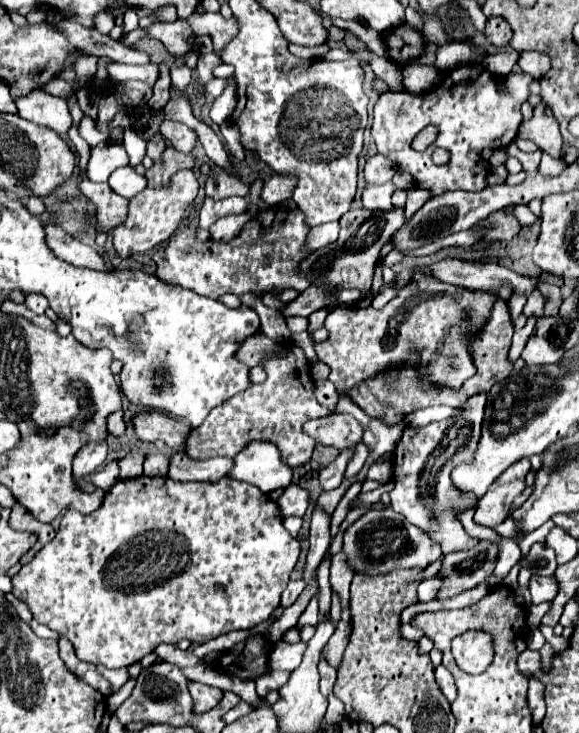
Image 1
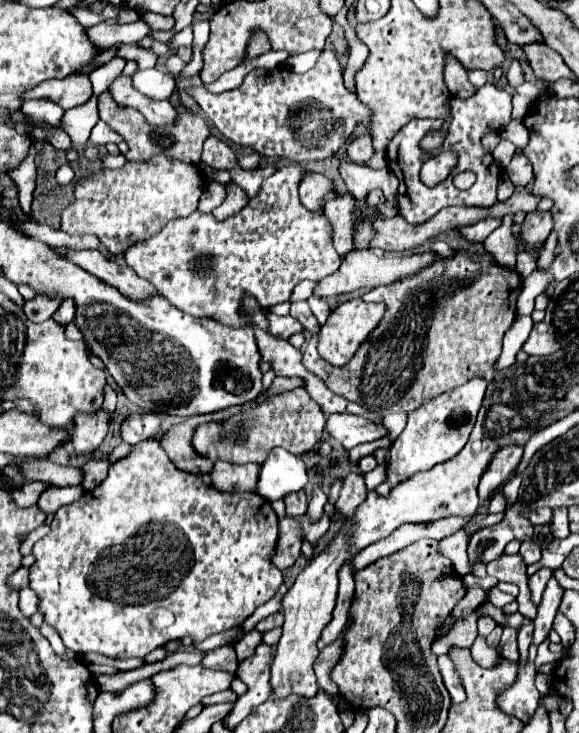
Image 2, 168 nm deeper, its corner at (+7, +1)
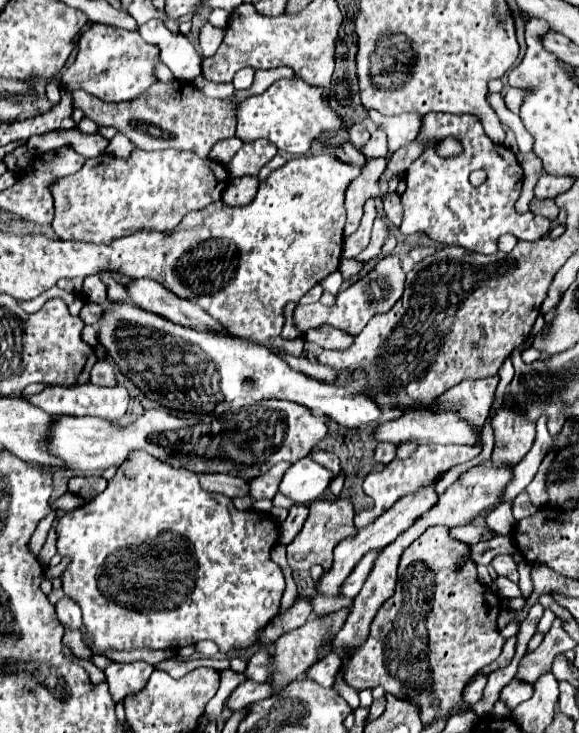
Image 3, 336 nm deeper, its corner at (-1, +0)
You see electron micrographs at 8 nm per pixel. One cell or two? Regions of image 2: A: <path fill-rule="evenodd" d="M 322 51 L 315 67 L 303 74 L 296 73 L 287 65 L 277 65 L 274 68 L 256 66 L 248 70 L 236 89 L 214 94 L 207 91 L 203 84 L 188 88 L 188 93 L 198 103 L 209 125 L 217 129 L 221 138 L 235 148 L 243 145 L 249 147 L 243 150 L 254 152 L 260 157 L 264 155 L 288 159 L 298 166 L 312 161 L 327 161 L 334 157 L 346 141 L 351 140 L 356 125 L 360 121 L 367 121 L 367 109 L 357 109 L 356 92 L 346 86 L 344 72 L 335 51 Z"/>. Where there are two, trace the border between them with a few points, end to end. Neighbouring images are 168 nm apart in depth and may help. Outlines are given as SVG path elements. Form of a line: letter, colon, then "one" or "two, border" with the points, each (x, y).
A: one

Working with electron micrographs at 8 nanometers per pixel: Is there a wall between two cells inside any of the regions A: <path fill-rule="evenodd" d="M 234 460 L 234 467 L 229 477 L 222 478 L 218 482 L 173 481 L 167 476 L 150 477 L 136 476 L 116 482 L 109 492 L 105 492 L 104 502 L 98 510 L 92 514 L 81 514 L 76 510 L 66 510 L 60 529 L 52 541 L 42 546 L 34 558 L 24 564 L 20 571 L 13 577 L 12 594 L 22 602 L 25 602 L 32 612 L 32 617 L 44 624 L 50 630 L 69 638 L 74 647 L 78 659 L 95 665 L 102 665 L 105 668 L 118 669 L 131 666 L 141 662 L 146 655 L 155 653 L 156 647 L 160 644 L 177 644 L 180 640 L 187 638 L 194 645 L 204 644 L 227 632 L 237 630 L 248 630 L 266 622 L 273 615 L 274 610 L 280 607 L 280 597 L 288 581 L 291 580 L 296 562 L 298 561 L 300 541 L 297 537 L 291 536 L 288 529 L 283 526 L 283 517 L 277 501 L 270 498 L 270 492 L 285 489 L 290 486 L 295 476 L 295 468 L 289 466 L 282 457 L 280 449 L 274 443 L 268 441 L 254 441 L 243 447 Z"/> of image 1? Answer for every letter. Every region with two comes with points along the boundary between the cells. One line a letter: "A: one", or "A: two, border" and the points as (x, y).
A: two, border (229, 477), (253, 484), (263, 493), (268, 494)

